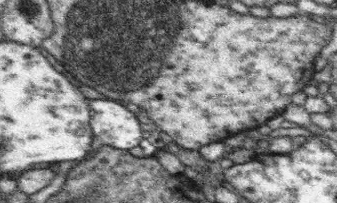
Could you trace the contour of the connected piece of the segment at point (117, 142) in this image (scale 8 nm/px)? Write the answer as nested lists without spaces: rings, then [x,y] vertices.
[[[109,99],[89,100],[91,129],[103,145],[129,151],[143,140],[143,130],[137,116],[125,106]]]

